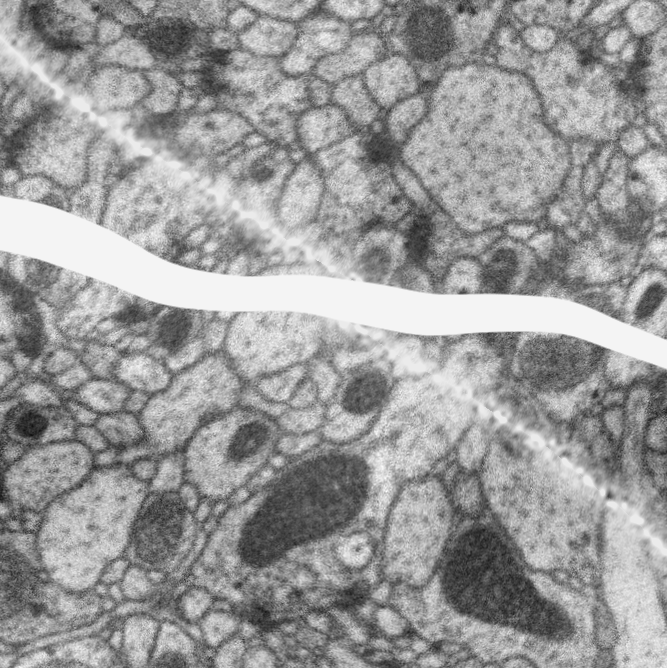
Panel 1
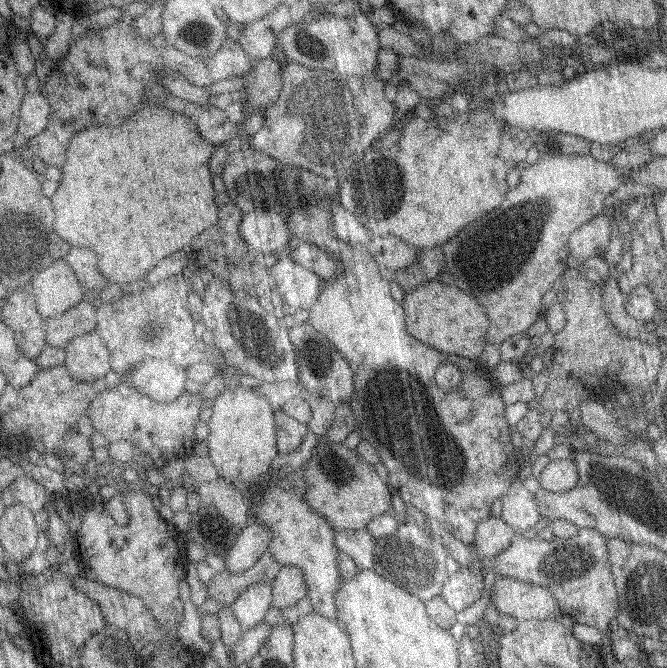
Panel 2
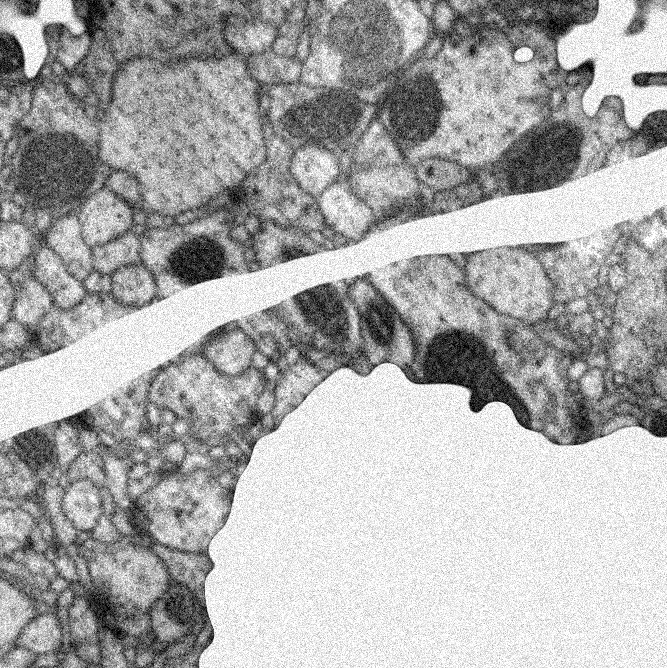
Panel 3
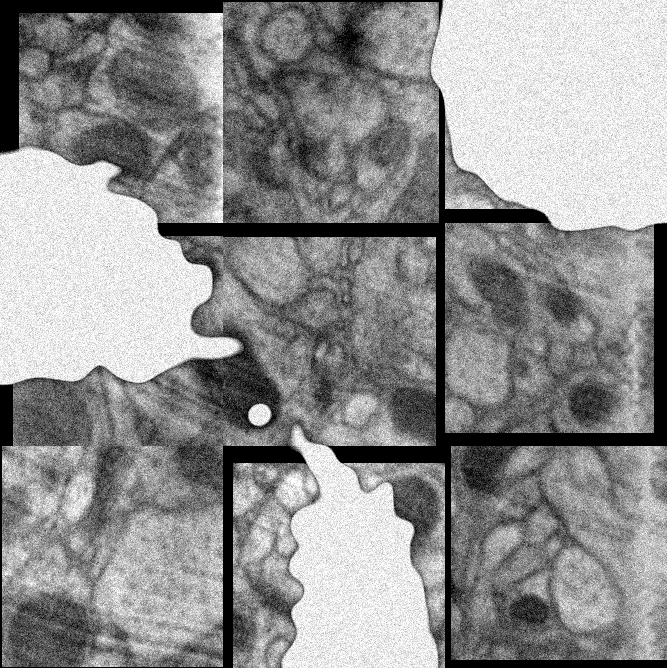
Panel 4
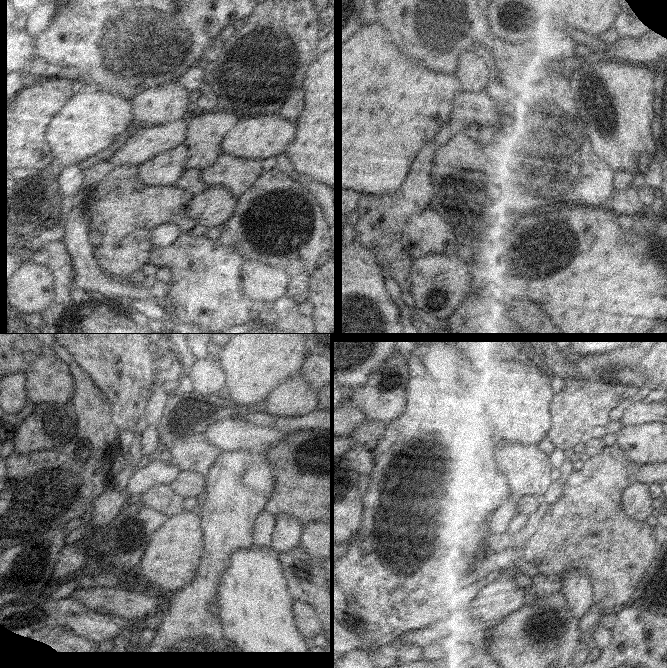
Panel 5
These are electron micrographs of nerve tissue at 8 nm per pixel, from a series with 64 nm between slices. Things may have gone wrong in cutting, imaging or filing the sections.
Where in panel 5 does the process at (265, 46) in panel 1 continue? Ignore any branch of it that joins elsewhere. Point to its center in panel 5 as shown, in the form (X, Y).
(148, 142)

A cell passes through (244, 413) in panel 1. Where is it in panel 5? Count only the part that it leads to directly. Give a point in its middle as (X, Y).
(317, 481)

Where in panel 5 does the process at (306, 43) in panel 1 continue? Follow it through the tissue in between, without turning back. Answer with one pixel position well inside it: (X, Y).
(162, 169)

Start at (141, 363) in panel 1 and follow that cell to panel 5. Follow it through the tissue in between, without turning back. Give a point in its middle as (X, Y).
(235, 433)

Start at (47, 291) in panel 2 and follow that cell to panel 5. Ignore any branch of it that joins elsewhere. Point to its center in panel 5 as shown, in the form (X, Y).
(259, 137)

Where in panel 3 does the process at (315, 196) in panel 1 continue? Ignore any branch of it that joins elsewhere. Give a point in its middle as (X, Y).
(231, 353)

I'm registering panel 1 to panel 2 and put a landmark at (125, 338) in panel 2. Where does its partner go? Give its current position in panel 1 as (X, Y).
(342, 162)

